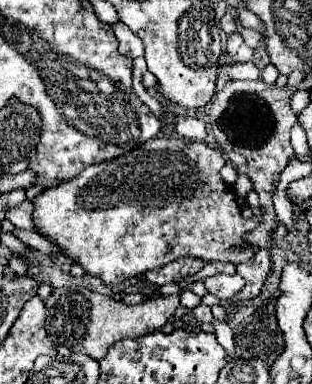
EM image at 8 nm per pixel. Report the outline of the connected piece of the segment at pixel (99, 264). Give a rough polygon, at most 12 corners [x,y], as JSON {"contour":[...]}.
{"contour":[[152,138],[34,198],[104,284],[248,262],[222,152]]}

